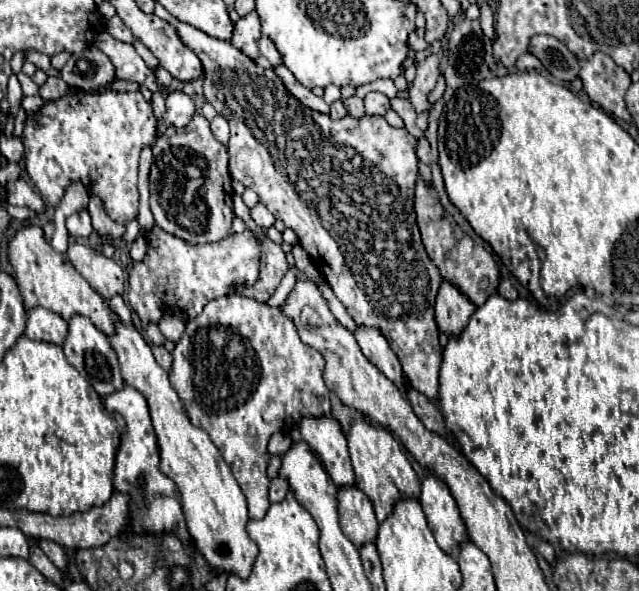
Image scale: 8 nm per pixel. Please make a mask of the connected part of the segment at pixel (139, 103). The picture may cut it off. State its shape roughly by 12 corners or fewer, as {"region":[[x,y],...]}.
{"region":[[71,91],[27,121],[27,173],[47,205],[81,181],[137,217],[139,93]]}

